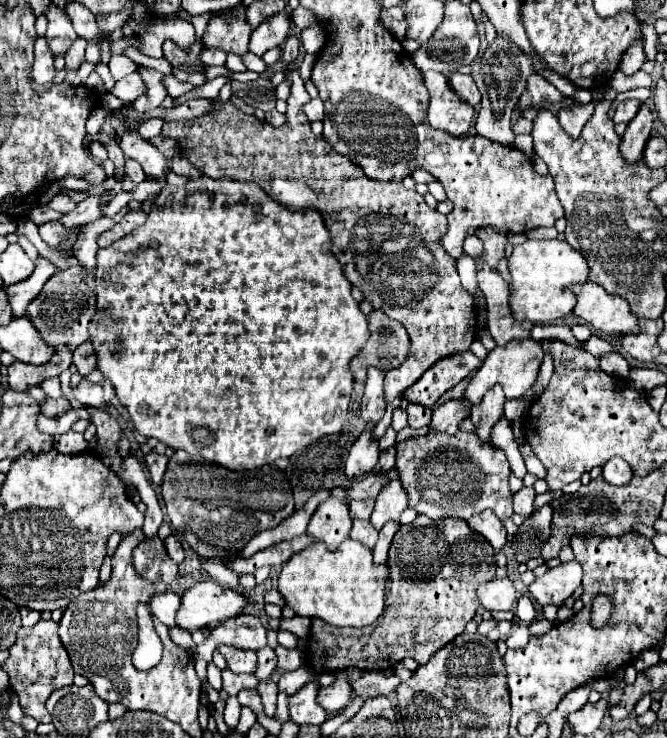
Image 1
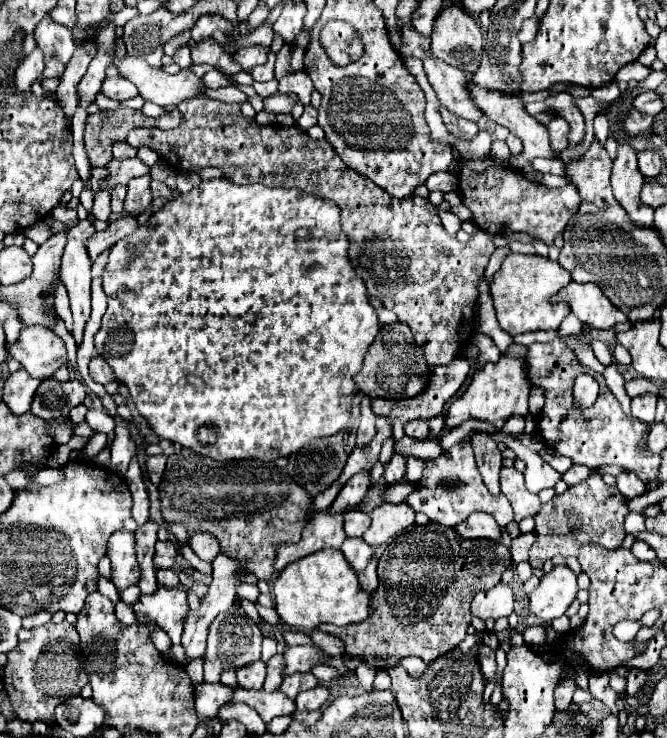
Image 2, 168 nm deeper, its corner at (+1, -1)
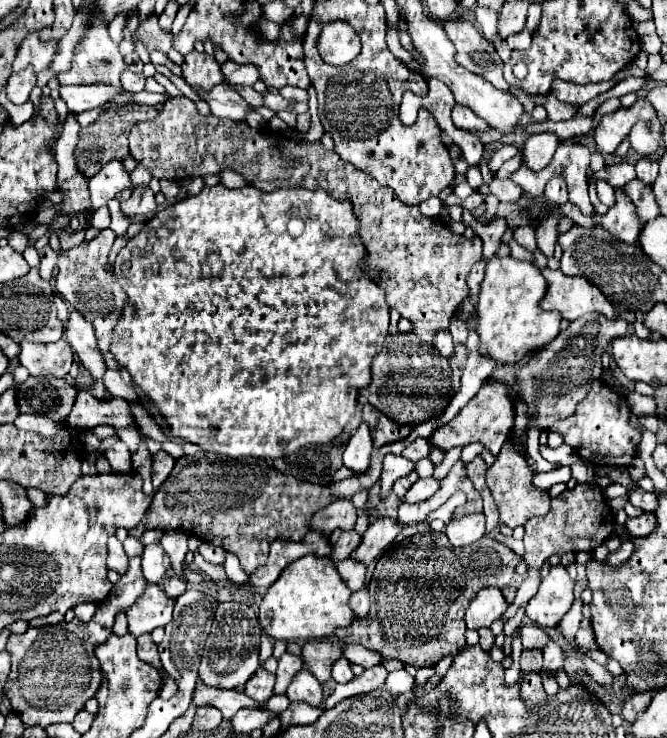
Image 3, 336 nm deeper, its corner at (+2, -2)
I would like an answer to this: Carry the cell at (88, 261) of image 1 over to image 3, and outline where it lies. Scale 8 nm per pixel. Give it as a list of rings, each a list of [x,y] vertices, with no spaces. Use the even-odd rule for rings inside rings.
[[[75,309],[71,311],[69,321],[65,323],[65,339],[69,341],[73,351],[79,355],[79,361],[91,373],[91,377],[101,381],[107,371],[103,353],[97,347],[97,339],[91,329],[91,323],[83,321],[83,315],[75,313]]]

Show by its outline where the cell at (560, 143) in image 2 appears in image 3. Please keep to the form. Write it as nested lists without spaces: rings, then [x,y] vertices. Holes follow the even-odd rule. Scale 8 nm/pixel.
[[[539,133],[527,139],[527,143],[523,143],[521,153],[523,153],[523,165],[533,169],[533,171],[541,171],[551,163],[551,157],[555,153],[559,145],[559,139],[553,133]]]

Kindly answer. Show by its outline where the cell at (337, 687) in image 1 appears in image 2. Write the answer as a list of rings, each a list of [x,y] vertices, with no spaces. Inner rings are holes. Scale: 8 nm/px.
[[[316,686],[312,690],[300,692],[300,696],[296,696],[296,706],[298,710],[320,710],[328,698],[330,690],[326,686]]]

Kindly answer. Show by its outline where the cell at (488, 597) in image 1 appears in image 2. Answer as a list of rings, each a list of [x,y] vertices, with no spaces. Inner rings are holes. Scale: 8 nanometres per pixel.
[[[500,582],[490,590],[476,592],[472,600],[472,616],[478,616],[482,620],[488,620],[488,618],[496,620],[502,616],[510,616],[512,606],[514,606],[512,588]]]

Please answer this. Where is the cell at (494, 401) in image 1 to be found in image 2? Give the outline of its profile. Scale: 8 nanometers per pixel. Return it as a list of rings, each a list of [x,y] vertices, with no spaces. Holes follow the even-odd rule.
[[[478,432],[472,438],[472,448],[474,448],[474,456],[478,462],[480,474],[484,478],[484,484],[492,494],[500,494],[498,474],[502,468],[502,452],[498,450],[496,440],[486,432]]]

